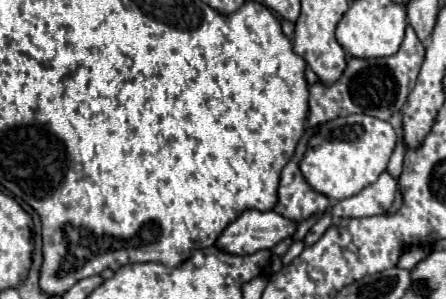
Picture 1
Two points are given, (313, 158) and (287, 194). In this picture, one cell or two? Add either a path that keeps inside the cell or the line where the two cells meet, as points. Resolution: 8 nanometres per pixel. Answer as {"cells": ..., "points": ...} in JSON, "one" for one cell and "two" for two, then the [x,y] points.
{"cells":"two","points":[[306,139],[305,153],[299,162],[300,171],[306,183],[314,191],[322,193],[322,195],[325,195],[332,201]]}

